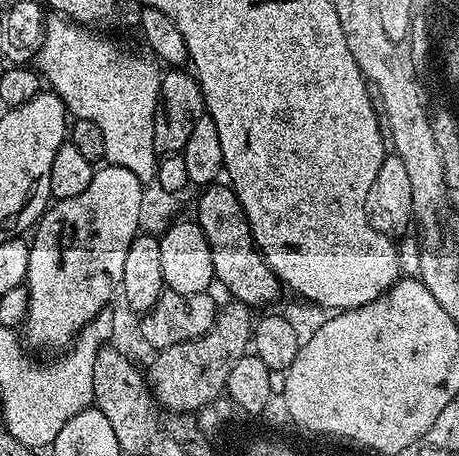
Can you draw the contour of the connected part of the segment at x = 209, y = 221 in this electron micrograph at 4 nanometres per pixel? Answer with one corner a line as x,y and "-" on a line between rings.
212,183
200,192
203,194
199,197
199,206
193,213
194,220
198,221
201,231
205,231
205,239
209,239
215,281
223,284
232,293
230,296
240,301
242,305
248,307
274,306
271,304
279,297
281,282
256,249
247,216
234,189
226,184
223,184
224,186
219,184

